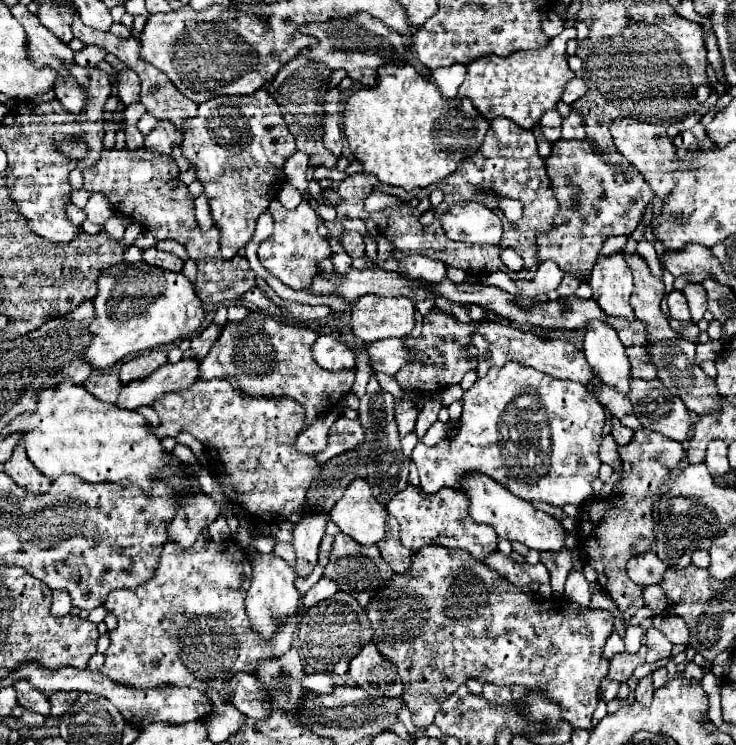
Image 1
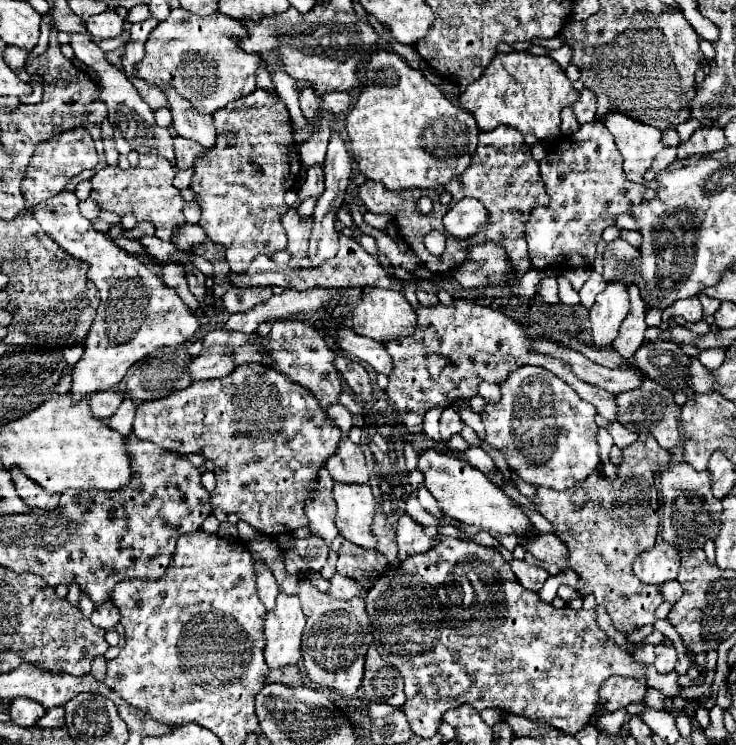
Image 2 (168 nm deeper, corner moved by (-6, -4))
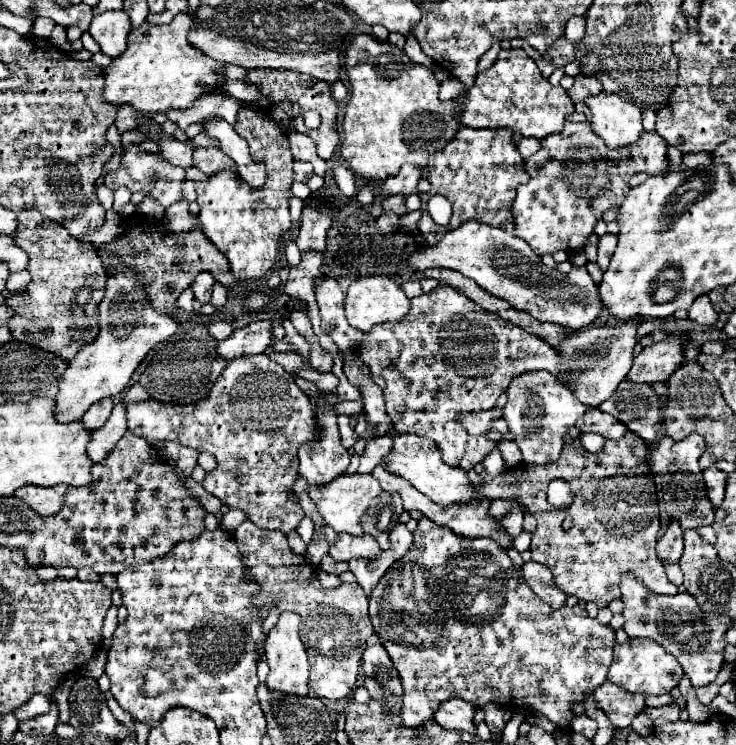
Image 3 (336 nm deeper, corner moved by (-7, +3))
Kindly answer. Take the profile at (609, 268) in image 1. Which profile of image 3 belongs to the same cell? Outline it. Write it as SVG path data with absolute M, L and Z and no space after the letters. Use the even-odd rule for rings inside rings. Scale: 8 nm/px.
M628 320L622 322L620 326L614 328L584 328L566 338L560 346L560 354L564 356L564 368L568 368L568 376L564 376L564 384L568 386L566 380L574 380L570 390L576 394L576 398L594 408L602 404L614 390L616 386L626 378L630 366L632 366L632 352L636 346L636 330L640 326L638 320Z

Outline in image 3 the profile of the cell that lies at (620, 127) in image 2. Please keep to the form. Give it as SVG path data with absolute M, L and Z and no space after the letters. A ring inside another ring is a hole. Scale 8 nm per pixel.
M598 94L586 98L586 106L592 110L592 126L606 142L610 150L628 148L630 144L638 142L644 134L642 128L642 112L620 100L616 94Z

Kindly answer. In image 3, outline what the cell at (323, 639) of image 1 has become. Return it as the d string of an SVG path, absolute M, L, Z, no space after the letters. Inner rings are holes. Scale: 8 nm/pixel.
M244 520L236 532L238 548L248 560L250 576L260 584L262 592L254 598L254 604L262 610L262 618L268 616L272 606L278 610L292 610L302 616L300 638L310 658L310 688L314 696L340 700L348 698L358 682L360 656L366 648L366 640L374 632L368 618L368 596L354 584L340 584L338 588L322 588L316 570L310 568L304 556L296 556L286 542L286 536L278 530L260 530L250 520ZM354 656L354 666L352 666ZM358 658L358 668L356 668Z

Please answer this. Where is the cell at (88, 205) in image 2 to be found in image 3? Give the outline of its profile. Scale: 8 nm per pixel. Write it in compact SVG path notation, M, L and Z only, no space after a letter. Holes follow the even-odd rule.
M98 186L96 190L96 196L98 196L98 202L102 204L104 210L110 210L112 208L112 202L114 202L114 192L106 186Z

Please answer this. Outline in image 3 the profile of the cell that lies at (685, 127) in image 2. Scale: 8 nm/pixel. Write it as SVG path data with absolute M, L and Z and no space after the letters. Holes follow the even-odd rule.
M705 152L697 153L697 155L684 154L682 162L690 168L706 168L712 164L710 155Z

